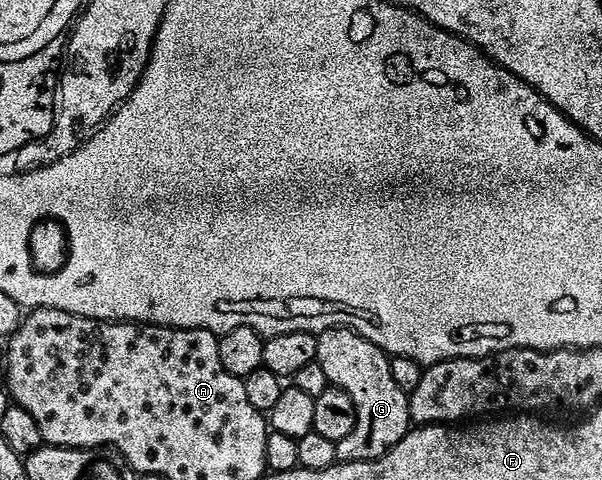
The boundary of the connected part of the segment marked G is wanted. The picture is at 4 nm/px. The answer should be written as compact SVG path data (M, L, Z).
M328 328L316 336L316 341L316 363L322 366L329 385L346 390L346 394L354 398L356 407L354 432L350 438L342 438L342 442L336 445L338 461L353 464L363 460L377 460L387 452L392 452L414 425L409 393L394 382L394 374L390 374L388 353L351 328Z

